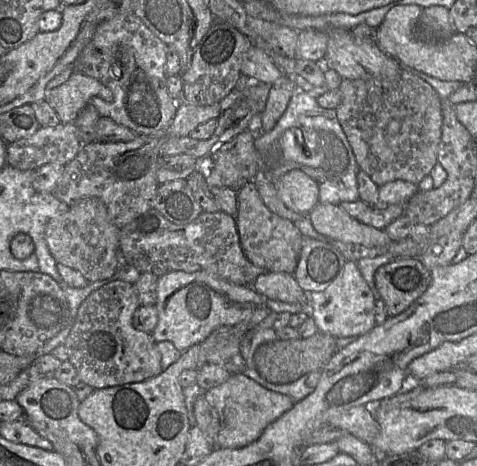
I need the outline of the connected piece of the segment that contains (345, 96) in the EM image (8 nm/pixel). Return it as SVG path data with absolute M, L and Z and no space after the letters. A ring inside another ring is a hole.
M401 70L395 79L342 79L339 91L342 101L336 108L336 114L354 153L359 169L372 181L383 184L403 180L415 185L427 175L437 163L438 145L443 124L442 99L434 88L417 76ZM391 120L400 121L400 130L394 136L388 136L386 127Z

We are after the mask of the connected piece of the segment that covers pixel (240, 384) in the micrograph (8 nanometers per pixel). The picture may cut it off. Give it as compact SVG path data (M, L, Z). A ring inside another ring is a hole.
M242 373L231 375L223 384L202 393L220 416L217 448L241 448L249 445L260 437L270 423L296 403L289 396L268 390Z

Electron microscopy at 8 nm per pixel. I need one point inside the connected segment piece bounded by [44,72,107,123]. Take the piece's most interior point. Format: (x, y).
(68, 99)

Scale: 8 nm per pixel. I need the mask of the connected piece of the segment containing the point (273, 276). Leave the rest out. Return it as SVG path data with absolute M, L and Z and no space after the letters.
M264 272L254 280L252 288L266 300L278 300L287 303L306 304L306 293L311 293L305 292L300 287L293 274L285 272Z

